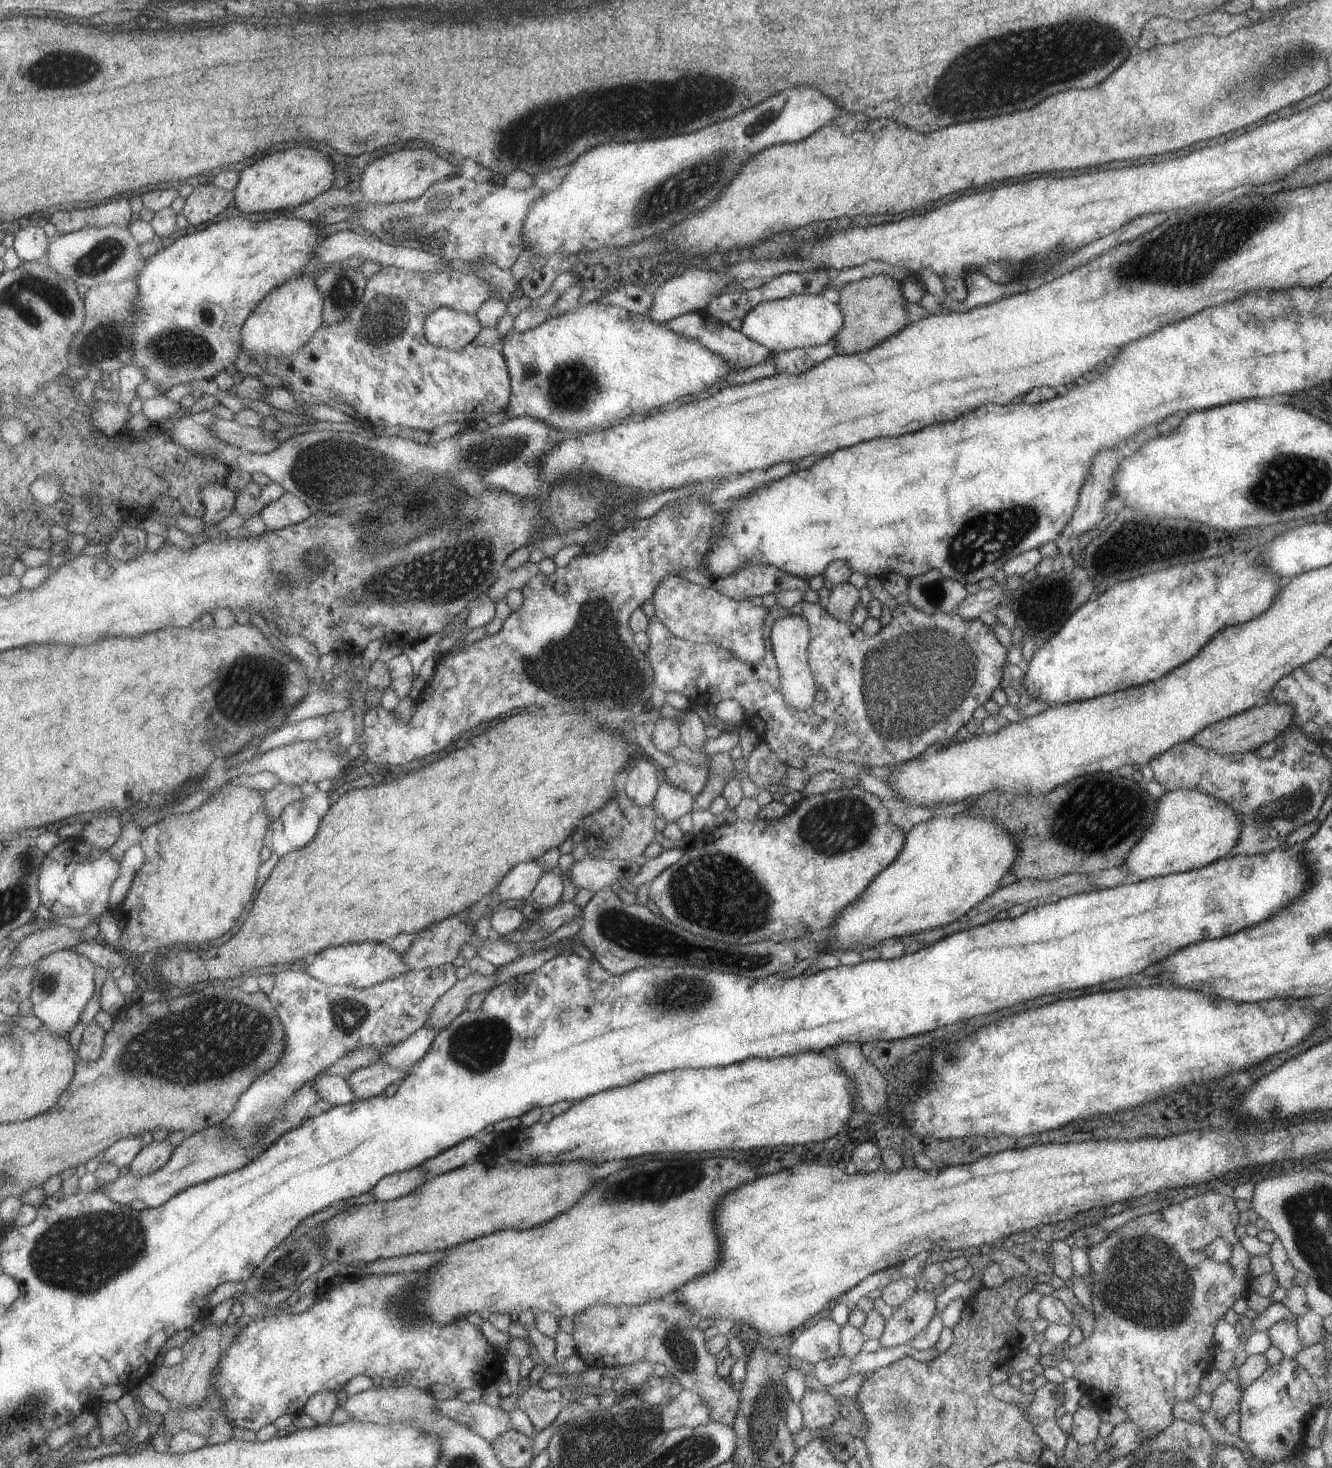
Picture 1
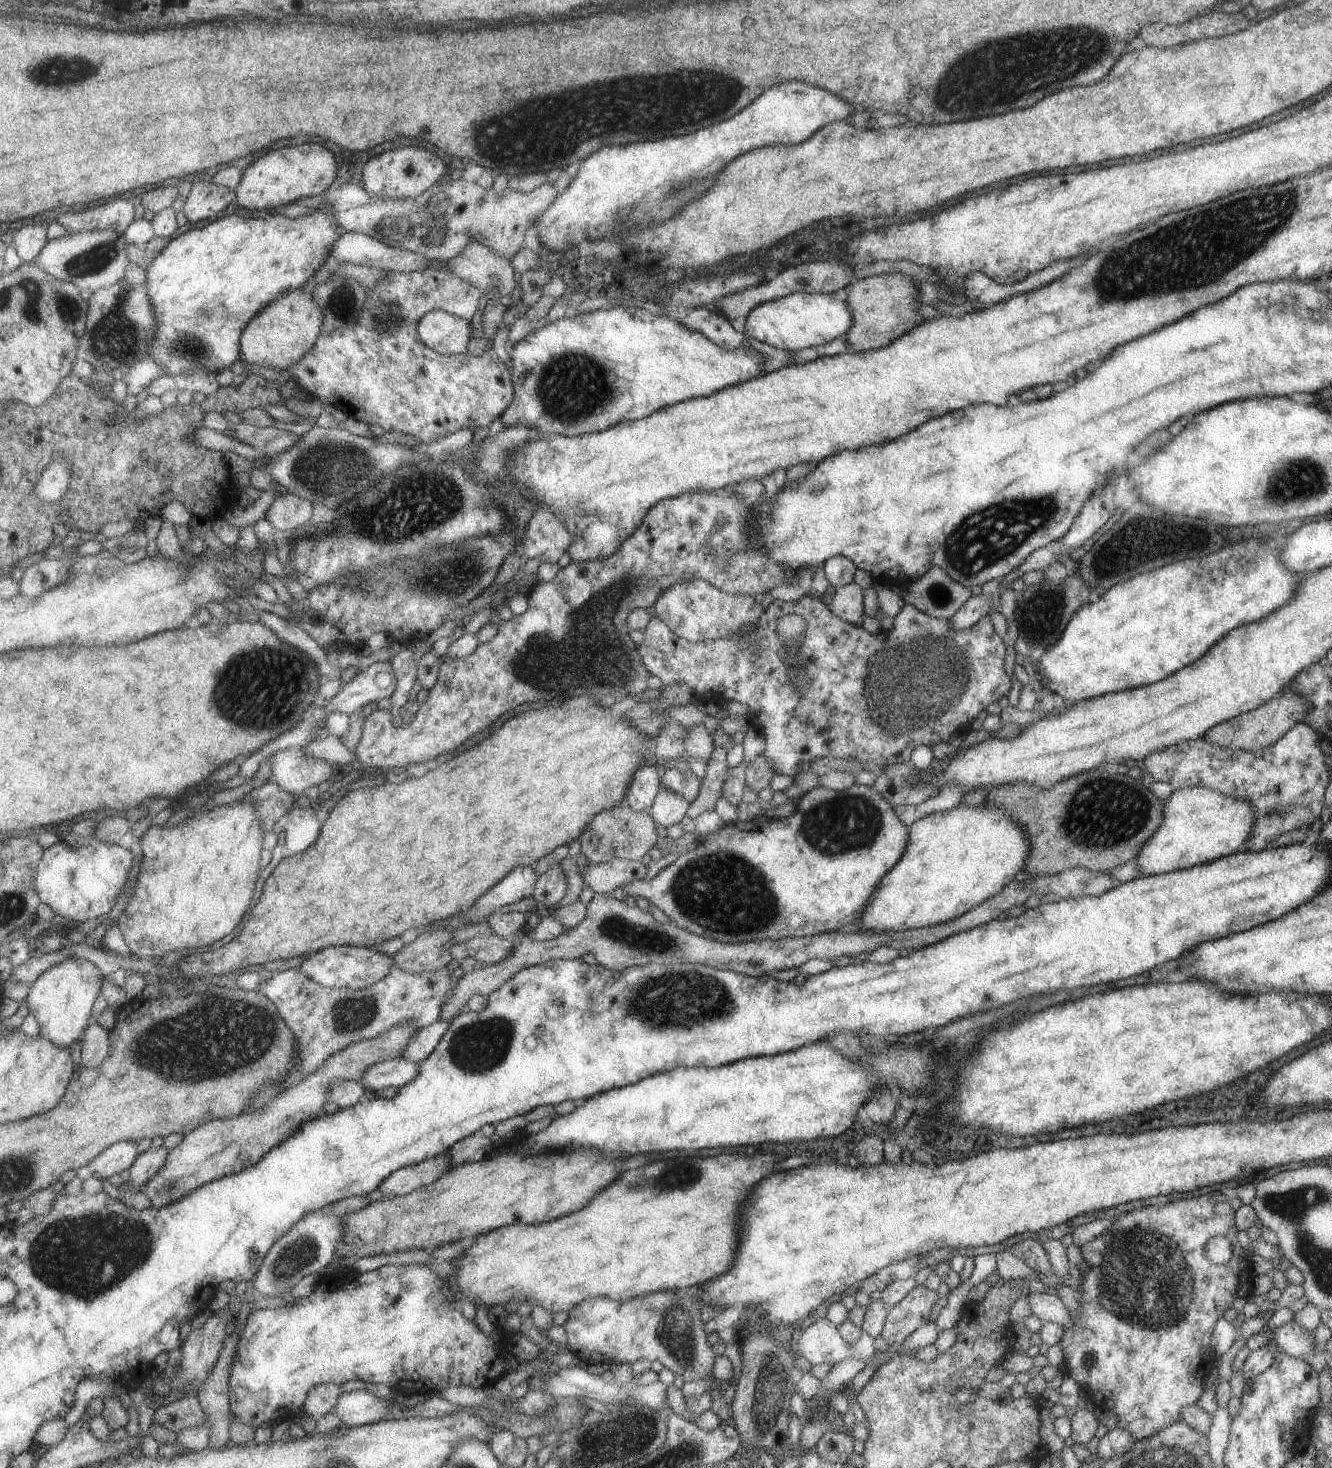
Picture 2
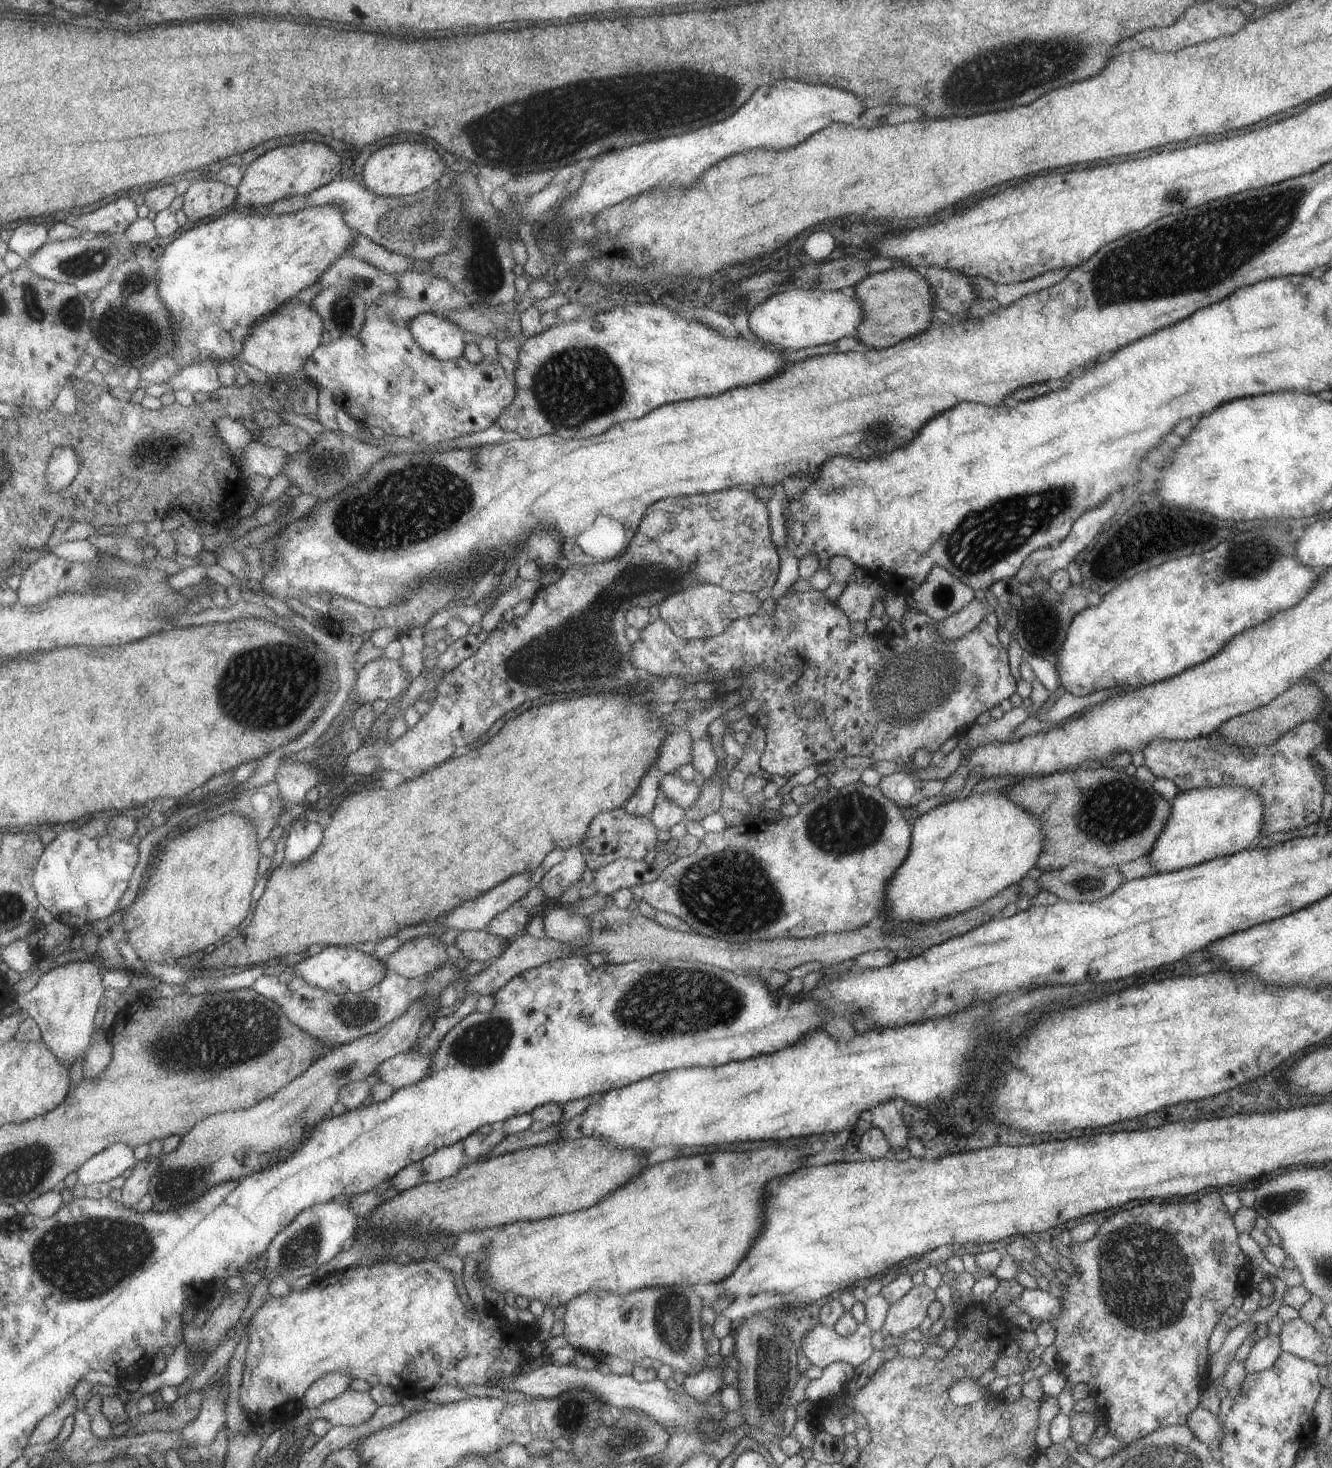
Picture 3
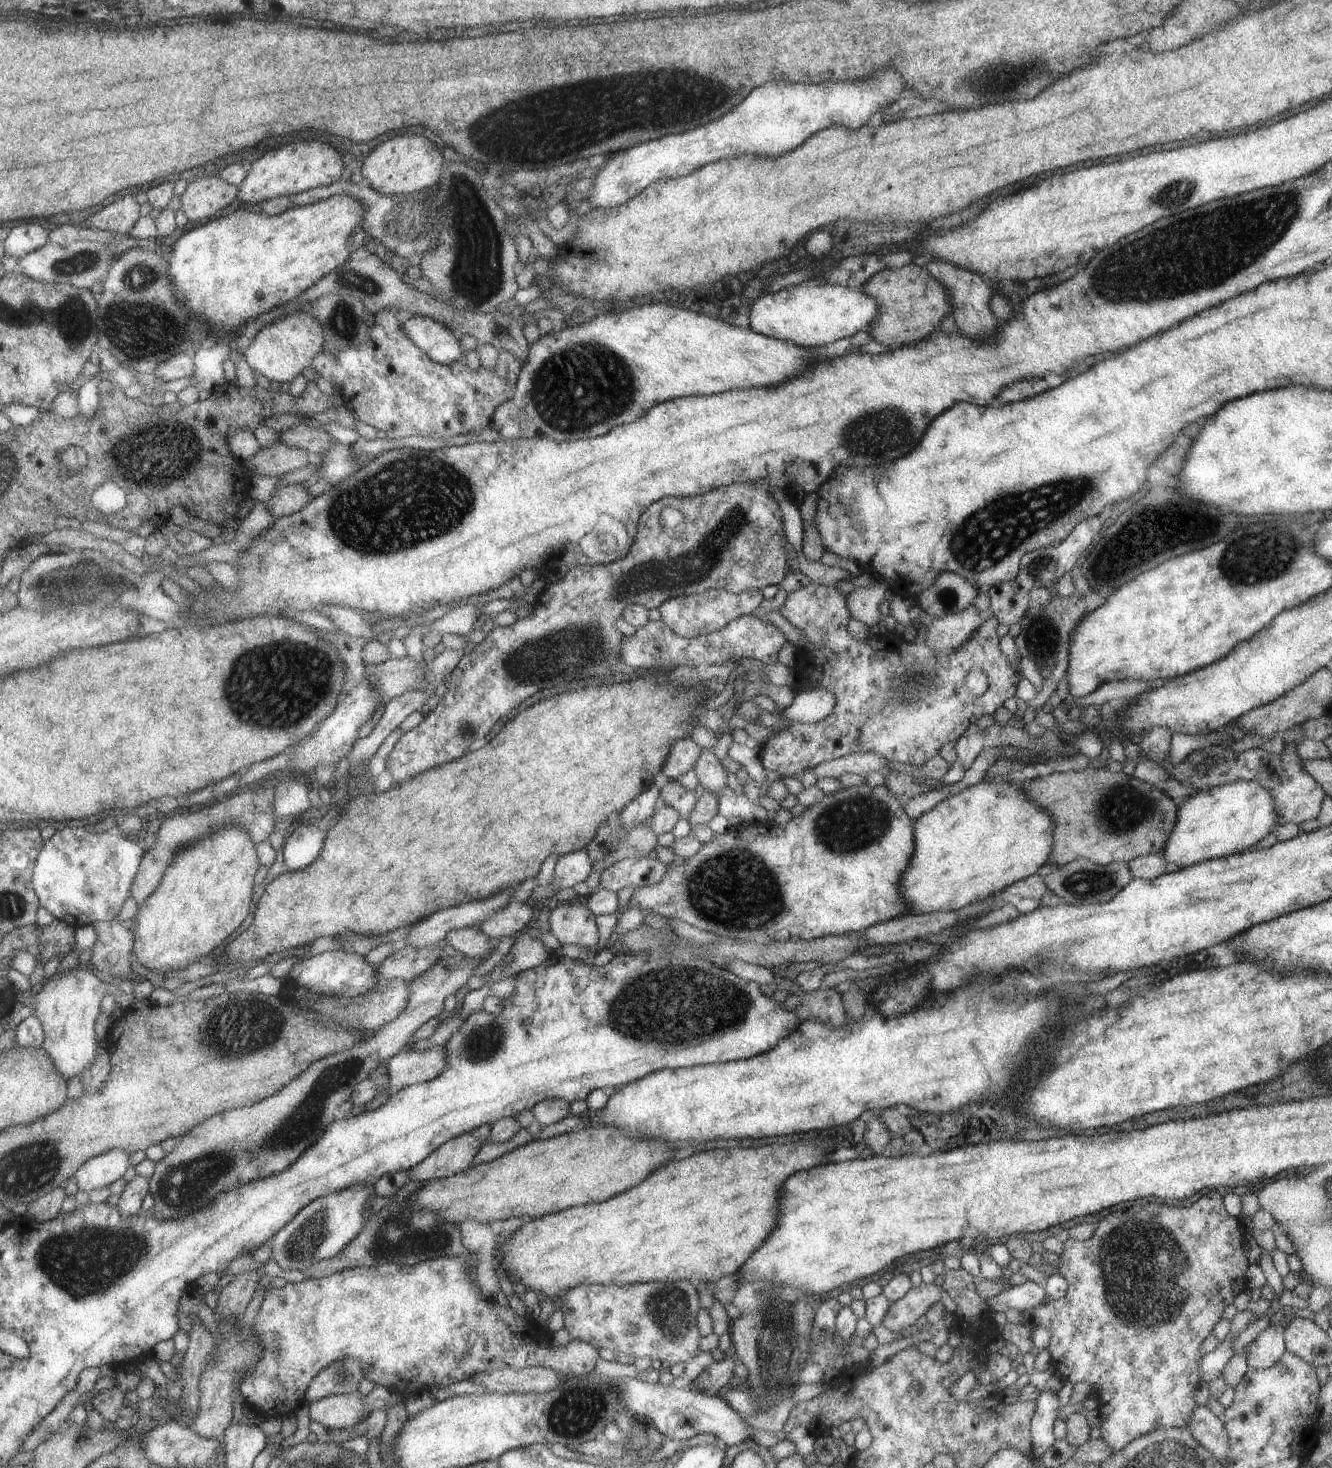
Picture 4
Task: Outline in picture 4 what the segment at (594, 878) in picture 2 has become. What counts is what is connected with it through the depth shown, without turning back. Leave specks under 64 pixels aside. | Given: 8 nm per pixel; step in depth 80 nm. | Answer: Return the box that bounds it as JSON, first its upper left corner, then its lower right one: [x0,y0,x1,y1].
[598,857,666,893]

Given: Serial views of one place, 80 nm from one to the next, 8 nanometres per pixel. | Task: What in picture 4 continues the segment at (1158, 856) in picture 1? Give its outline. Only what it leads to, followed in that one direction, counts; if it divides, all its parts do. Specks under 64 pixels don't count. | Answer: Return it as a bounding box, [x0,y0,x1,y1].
[1159,781,1276,869]

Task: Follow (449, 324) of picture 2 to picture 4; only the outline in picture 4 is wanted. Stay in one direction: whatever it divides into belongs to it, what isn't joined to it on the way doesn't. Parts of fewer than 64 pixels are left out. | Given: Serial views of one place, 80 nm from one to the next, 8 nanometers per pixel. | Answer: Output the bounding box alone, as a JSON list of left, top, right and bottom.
[401,315,461,364]

